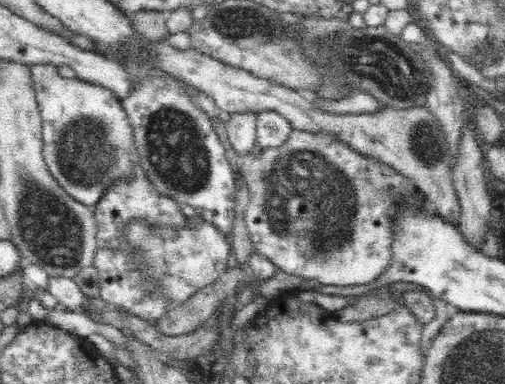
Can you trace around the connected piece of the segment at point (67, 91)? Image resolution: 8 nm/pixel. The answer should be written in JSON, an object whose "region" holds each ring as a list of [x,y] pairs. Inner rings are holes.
{"region":[[[50,65],[26,66],[38,103],[41,124],[41,149],[49,175],[69,197],[83,205],[97,203],[106,185],[119,176],[128,176],[131,153],[136,151],[122,102],[112,94],[81,79],[63,78]]]}

